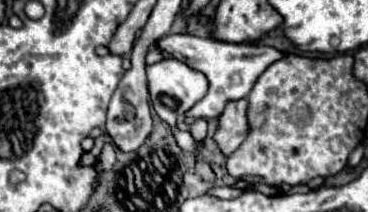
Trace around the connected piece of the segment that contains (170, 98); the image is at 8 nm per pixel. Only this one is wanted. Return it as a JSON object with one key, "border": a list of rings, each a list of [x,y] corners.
{"border":[[[163,59],[159,63],[155,63],[153,67],[147,67],[147,79],[149,79],[149,95],[151,95],[151,103],[157,111],[157,115],[167,121],[177,144],[183,151],[195,152],[197,143],[189,132],[177,129],[176,123],[179,117],[183,117],[197,101],[201,101],[209,89],[209,81],[201,71],[191,69],[187,63],[181,63],[177,59]]]}

